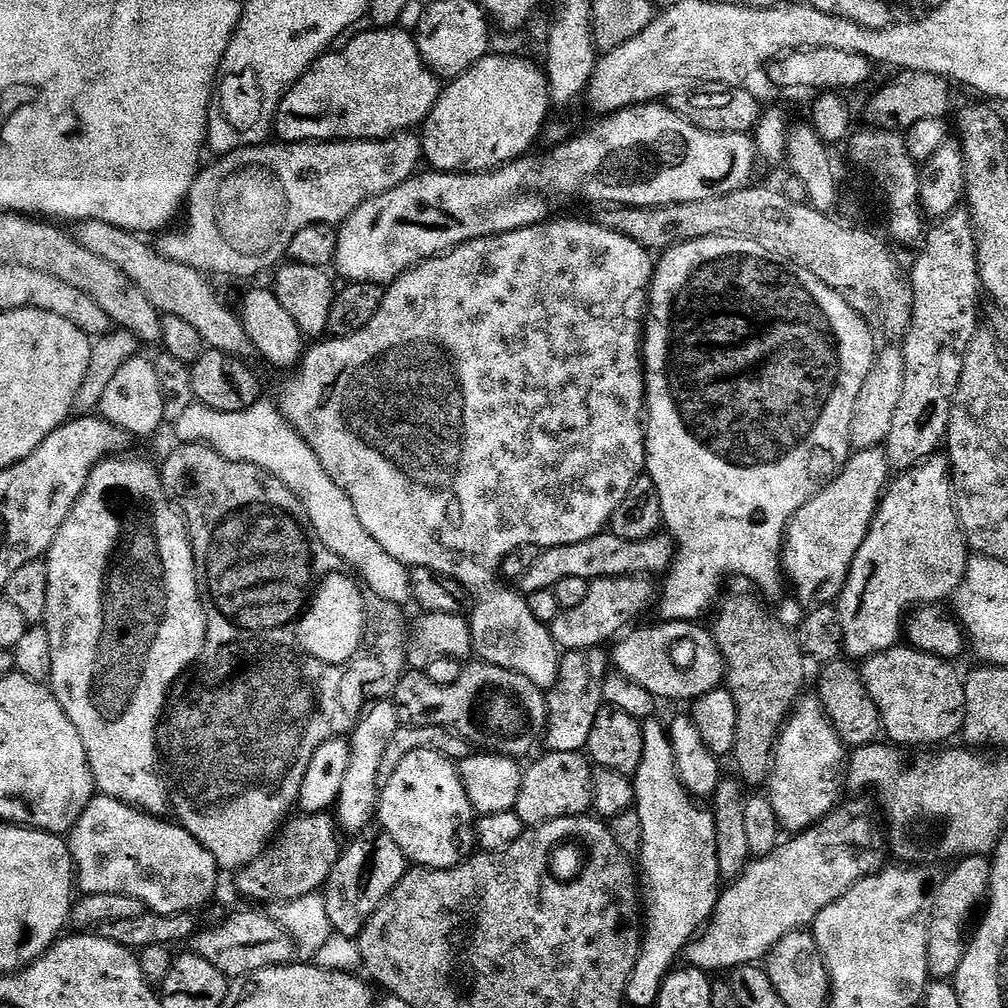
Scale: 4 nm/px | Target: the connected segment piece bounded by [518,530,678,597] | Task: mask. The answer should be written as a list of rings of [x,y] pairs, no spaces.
[[[605,530],[599,536],[586,538],[582,542],[570,542],[566,546],[543,549],[538,562],[534,562],[534,566],[530,566],[526,574],[522,574],[518,588],[527,597],[530,594],[538,594],[538,590],[552,590],[554,586],[558,586],[558,582],[562,582],[562,578],[582,578],[589,582],[611,576],[656,578],[656,575],[659,577],[671,569],[677,551],[672,537],[667,534],[657,534],[645,540],[630,542]]]

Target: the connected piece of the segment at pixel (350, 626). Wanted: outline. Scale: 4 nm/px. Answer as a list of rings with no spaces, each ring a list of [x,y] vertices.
[[[328,575],[320,588],[318,586],[315,589],[309,607],[305,609],[296,626],[297,643],[301,651],[327,664],[338,665],[348,661],[363,645],[366,596],[363,587],[351,575],[348,576]]]

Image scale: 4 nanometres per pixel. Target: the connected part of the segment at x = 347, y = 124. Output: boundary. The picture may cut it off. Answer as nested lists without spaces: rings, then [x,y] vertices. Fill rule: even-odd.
[[[400,26],[391,28],[373,27],[370,30],[364,30],[344,50],[333,51],[329,50],[320,56],[308,67],[302,74],[302,78],[298,78],[298,82],[292,85],[290,91],[284,95],[280,103],[280,109],[276,112],[276,123],[274,132],[283,143],[286,144],[307,144],[309,142],[343,142],[345,140],[387,140],[390,136],[399,136],[407,133],[415,126],[423,125],[431,114],[433,106],[438,102],[442,91],[442,81],[439,76],[436,76],[429,70],[423,58],[420,56],[420,51],[416,45],[416,37],[411,31],[403,32]]]

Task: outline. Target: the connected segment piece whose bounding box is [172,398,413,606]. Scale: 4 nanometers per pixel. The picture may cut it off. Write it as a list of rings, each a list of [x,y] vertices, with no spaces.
[[[261,398],[254,406],[237,412],[214,410],[195,402],[189,404],[189,408],[177,414],[176,425],[172,428],[180,444],[203,444],[205,448],[213,448],[222,458],[253,464],[278,478],[278,482],[286,485],[297,501],[302,502],[315,539],[317,536],[338,559],[345,560],[371,595],[401,606],[413,603],[410,586],[412,574],[408,565],[398,562],[398,558],[390,558],[390,554],[386,554],[386,550],[382,550],[382,546],[378,546],[378,542],[366,534],[366,526],[358,522],[354,502],[350,502],[338,482],[334,482],[334,478],[322,470],[318,454],[310,450],[310,446],[297,434],[296,428],[290,426],[275,403],[267,404],[267,399]]]

